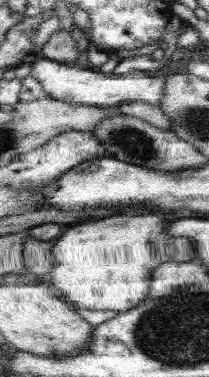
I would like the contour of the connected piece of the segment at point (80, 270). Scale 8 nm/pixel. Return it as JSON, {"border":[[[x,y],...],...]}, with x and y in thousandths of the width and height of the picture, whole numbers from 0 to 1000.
{"border":[[[541,570],[474,589],[368,594],[249,653],[254,698],[220,732],[340,814],[483,828],[598,828],[699,785],[722,716],[804,695],[789,674],[789,584],[751,573]]]}

